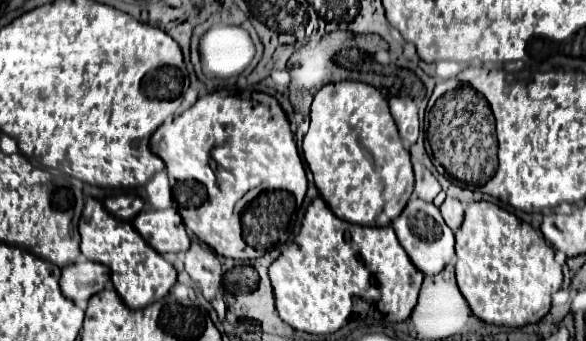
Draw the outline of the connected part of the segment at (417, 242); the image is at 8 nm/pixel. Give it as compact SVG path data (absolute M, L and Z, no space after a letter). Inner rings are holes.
M416 195L408 201L408 205L402 209L400 217L394 219L392 223L396 237L400 241L400 245L406 249L408 257L412 259L412 263L424 273L424 275L434 275L440 273L452 259L454 255L454 233L452 229L444 223L440 209L434 203L426 203L422 199L418 199Z

